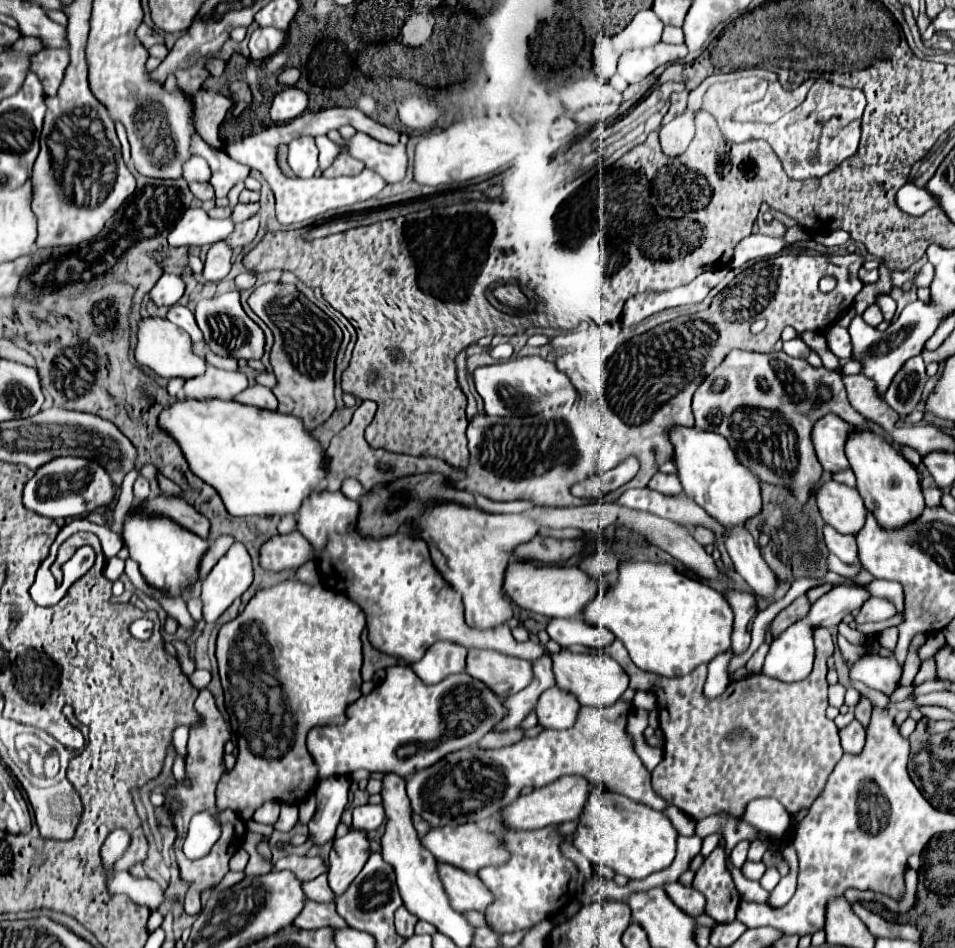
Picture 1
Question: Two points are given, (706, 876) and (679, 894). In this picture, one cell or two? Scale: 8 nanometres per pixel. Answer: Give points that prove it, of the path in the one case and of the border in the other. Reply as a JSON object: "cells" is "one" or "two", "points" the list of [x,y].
{"cells":"two","points":[[691,885],[696,890],[699,890],[703,894],[703,897],[705,897],[705,907],[703,907],[703,913],[701,913],[698,917],[694,918]]}

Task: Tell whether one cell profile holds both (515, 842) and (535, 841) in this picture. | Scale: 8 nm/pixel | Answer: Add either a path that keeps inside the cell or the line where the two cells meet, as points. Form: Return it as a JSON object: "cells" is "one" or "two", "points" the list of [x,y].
{"cells":"one","points":[[515,840]]}

